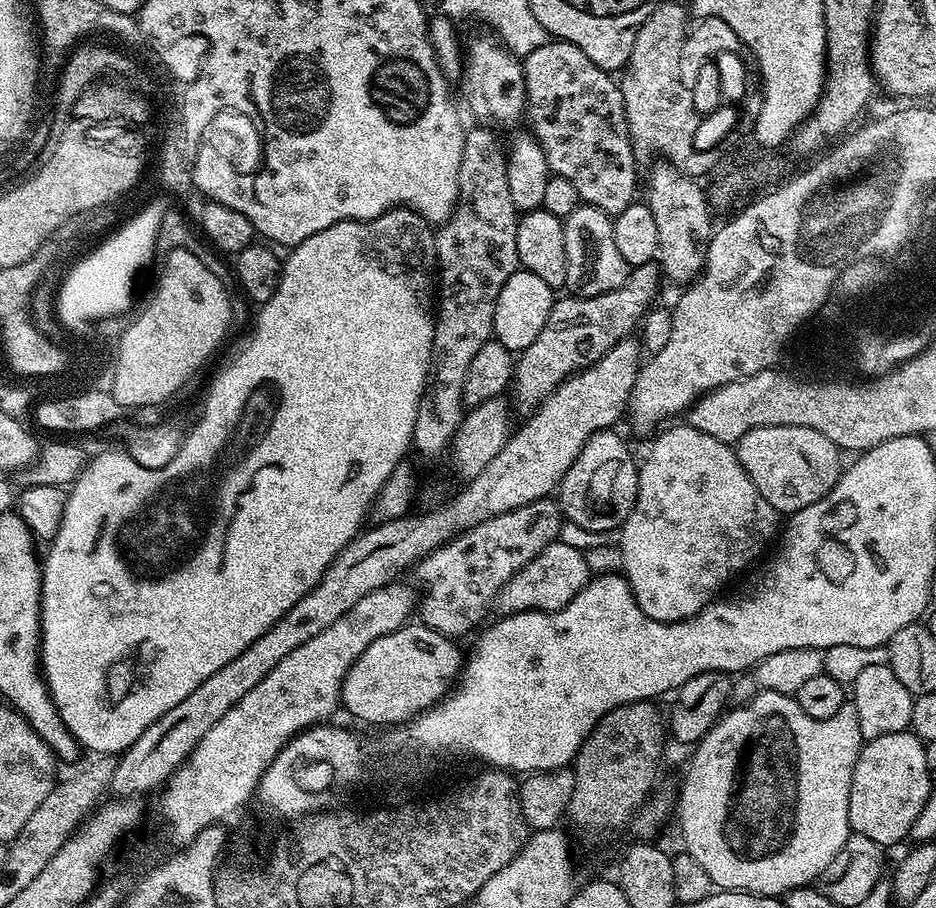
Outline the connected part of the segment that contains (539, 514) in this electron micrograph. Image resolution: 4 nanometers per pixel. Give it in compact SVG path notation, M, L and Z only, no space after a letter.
M555 499L535 500L533 504L527 504L513 512L498 514L466 530L462 535L455 536L441 548L435 548L430 555L420 557L414 565L416 580L424 587L424 593L421 591L418 596L419 623L449 638L461 638L460 636L466 635L471 628L479 629L484 611L493 607L502 586L506 586L506 582L510 582L510 578L514 578L514 574L518 574L522 566L538 558L538 554L542 554L546 546L561 539L560 524L562 525L562 513Z

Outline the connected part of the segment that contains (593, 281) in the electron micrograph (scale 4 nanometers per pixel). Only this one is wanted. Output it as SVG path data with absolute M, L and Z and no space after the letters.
M581 203L574 214L563 217L566 242L566 288L574 296L594 296L621 287L630 271L614 242L613 217Z

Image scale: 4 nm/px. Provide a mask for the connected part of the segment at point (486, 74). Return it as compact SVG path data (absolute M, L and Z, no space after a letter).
M495 35L476 36L466 44L466 75L463 77L464 84L468 87L468 108L477 116L477 121L492 122L497 120L500 124L508 124L525 115L528 102L528 91L524 81L524 66L514 53L501 43Z

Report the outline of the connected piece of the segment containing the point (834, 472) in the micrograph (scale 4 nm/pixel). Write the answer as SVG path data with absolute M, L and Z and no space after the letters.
M762 426L742 434L742 438L734 445L738 462L742 462L742 470L750 474L750 482L758 486L758 494L770 502L781 514L791 514L818 502L836 485L842 471L840 464L841 449L837 448L826 434L818 434L818 430L810 430L806 426Z

